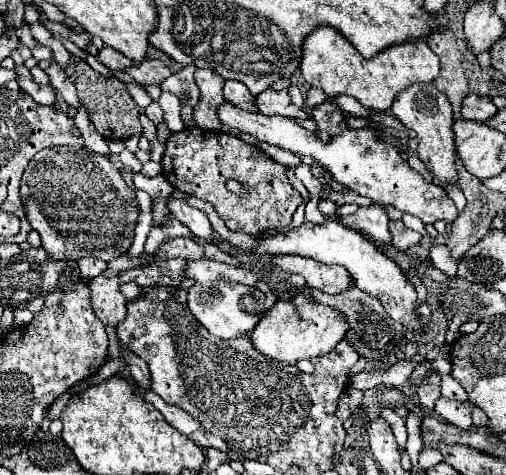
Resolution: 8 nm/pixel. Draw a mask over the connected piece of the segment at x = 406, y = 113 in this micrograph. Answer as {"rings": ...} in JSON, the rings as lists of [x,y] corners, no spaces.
{"rings":[[[414,84],[398,94],[392,104],[394,116],[410,130],[416,132],[418,140],[418,158],[424,162],[426,170],[432,174],[432,182],[436,186],[446,188],[458,184],[458,170],[456,170],[456,146],[454,146],[454,132],[452,132],[452,106],[448,98],[434,88],[434,84]]]}

